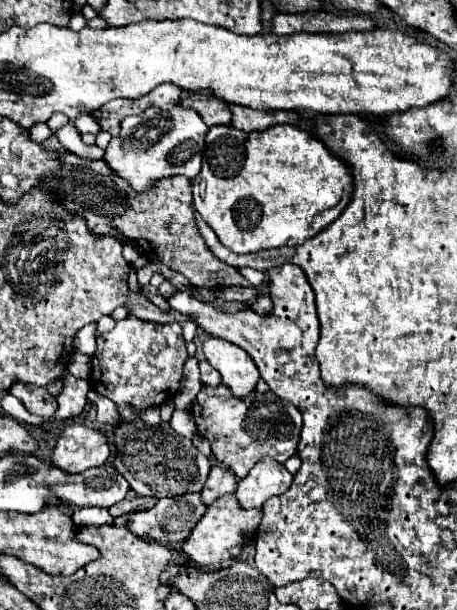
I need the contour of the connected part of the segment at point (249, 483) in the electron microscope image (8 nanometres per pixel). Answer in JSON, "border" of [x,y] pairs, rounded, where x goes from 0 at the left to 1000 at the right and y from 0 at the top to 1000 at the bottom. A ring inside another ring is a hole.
{"border":[[[575,748],[549,767],[549,774],[523,787],[514,810],[532,833],[571,833],[593,813],[615,813],[628,807],[637,790],[641,777],[632,777],[619,761],[602,757],[589,748]]]}

